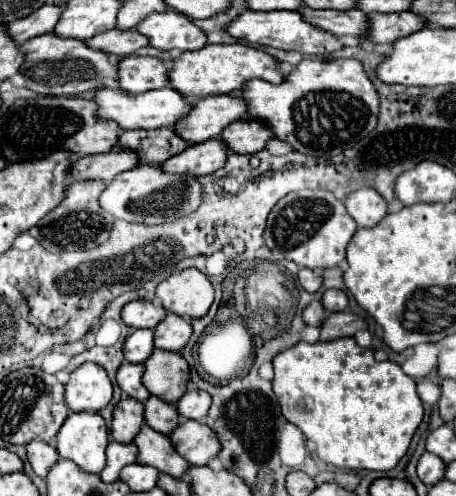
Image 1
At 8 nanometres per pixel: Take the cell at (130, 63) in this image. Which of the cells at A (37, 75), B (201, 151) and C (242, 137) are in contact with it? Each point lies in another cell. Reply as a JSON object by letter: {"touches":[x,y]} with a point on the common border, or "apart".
{"A":{"touches":[116,73]},"B":"apart","C":"apart"}

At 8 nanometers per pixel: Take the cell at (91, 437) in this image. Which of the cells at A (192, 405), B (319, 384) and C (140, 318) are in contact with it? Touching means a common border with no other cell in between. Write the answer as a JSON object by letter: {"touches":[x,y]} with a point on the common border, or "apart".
{"A":"apart","B":"apart","C":"apart"}

